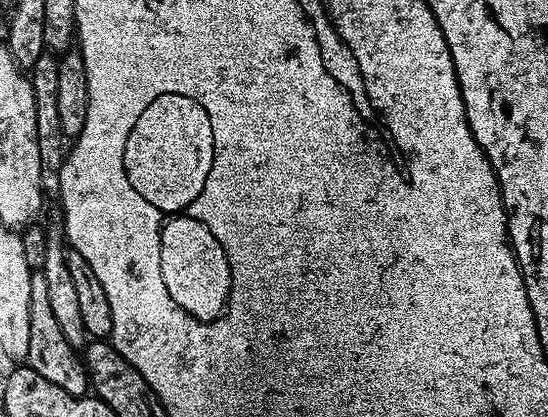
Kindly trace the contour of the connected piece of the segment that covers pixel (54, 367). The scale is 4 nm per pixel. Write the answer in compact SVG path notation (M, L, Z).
M35 270L31 274L31 289L29 290L29 354L25 361L26 367L37 370L41 378L53 382L53 386L61 386L65 394L70 396L85 396L89 392L87 369L80 353L69 342L65 342L65 334L57 323L57 317L49 307L49 289L45 287L42 271Z

